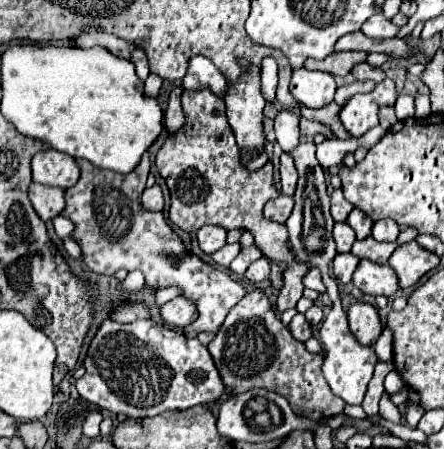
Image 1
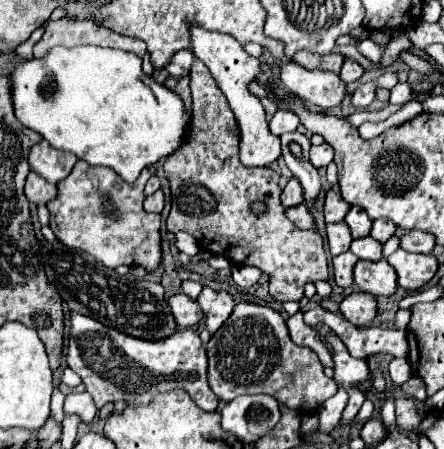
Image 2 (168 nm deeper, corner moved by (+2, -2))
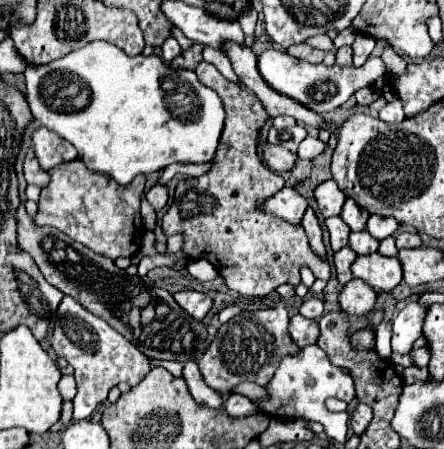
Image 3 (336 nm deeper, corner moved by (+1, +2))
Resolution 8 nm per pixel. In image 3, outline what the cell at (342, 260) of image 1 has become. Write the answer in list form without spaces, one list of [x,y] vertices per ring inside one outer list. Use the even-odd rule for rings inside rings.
[[[342,248],[334,254],[334,264],[336,264],[336,276],[338,276],[338,282],[344,286],[352,280],[352,272],[350,272],[350,266],[352,262],[356,260],[356,254],[352,252],[352,248]]]

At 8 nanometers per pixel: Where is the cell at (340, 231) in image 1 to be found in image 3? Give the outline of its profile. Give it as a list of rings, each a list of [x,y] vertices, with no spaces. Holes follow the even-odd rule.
[[[340,216],[326,218],[326,228],[330,232],[330,246],[332,246],[334,252],[338,252],[340,248],[348,246],[350,228],[348,228],[348,224],[344,224],[344,220]]]

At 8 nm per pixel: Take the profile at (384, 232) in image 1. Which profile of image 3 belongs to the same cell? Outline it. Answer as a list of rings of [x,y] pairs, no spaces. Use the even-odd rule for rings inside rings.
[[[372,214],[368,220],[368,228],[366,228],[376,240],[384,240],[388,236],[392,236],[398,230],[398,222],[394,218],[384,218],[378,214]]]

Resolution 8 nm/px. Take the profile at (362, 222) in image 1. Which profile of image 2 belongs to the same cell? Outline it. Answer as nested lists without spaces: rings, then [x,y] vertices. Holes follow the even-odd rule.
[[[351,206],[351,210],[349,210],[347,216],[345,216],[345,222],[347,222],[347,226],[351,228],[353,238],[363,238],[363,236],[367,236],[369,230],[371,230],[371,218],[367,216],[367,212],[363,212],[363,208]]]

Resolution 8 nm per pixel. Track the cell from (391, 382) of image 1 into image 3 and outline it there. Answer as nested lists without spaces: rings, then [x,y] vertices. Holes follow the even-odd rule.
[[[230,394],[230,398],[224,402],[224,408],[226,408],[228,416],[232,416],[232,418],[260,414],[260,410],[256,408],[256,402],[252,402],[248,396],[242,396],[242,394]]]

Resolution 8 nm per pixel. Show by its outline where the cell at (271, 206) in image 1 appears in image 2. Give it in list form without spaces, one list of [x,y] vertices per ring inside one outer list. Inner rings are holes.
[[[299,204],[299,208],[291,208],[291,210],[285,210],[287,212],[287,218],[297,226],[297,228],[315,228],[315,222],[313,222],[313,216],[311,212],[307,210],[305,204]]]

